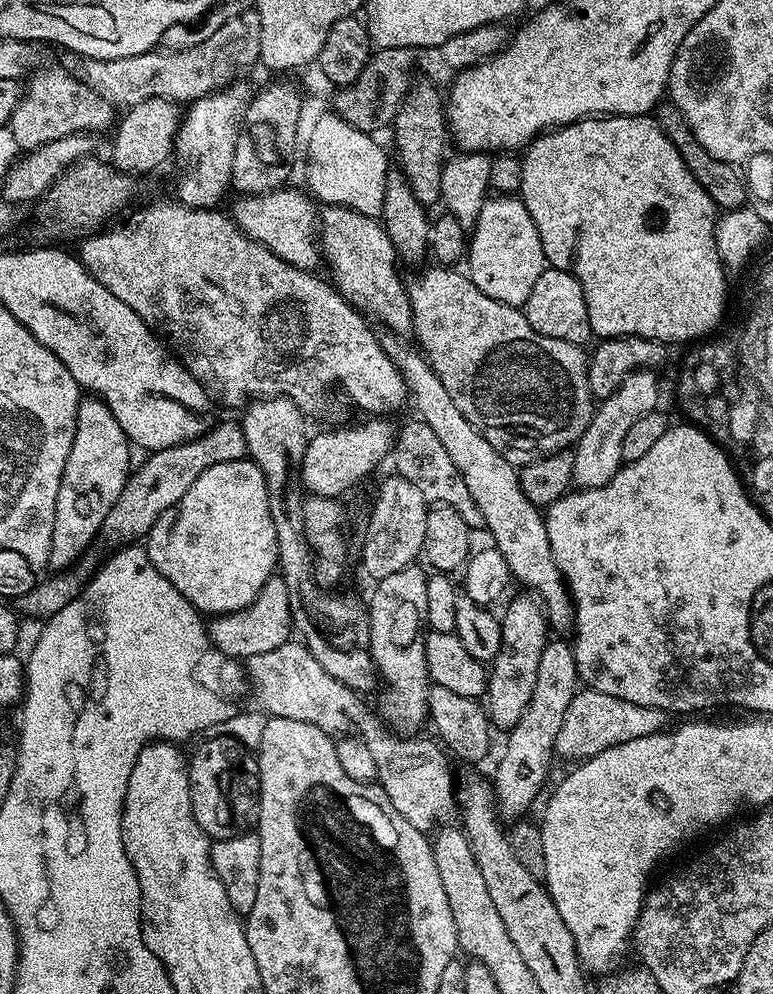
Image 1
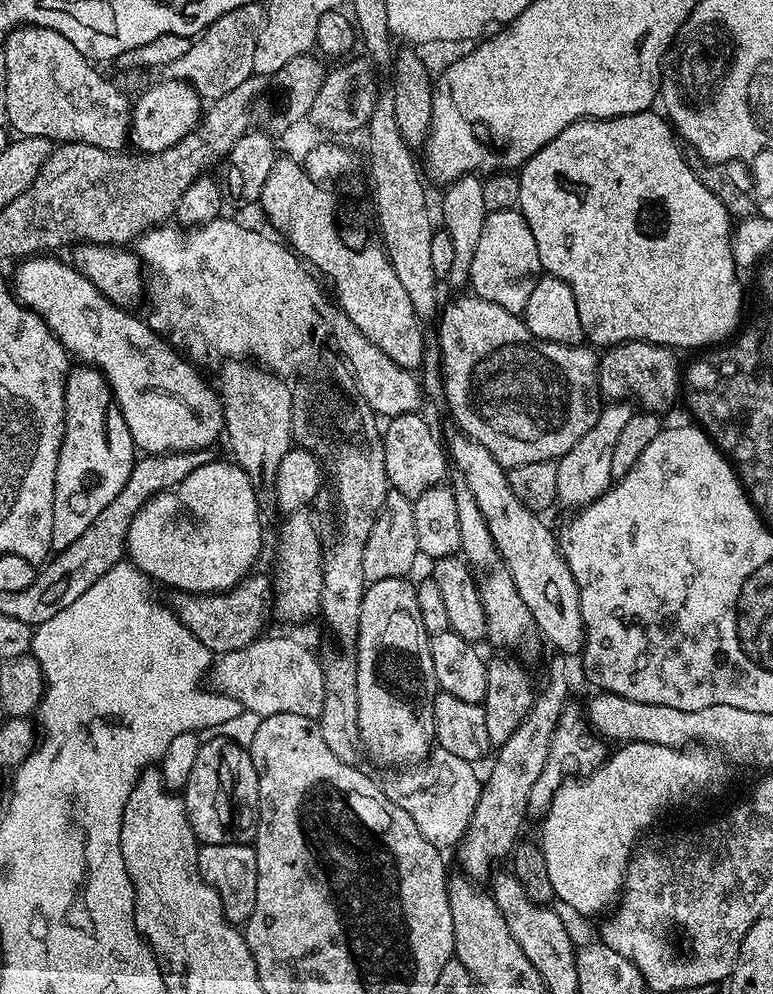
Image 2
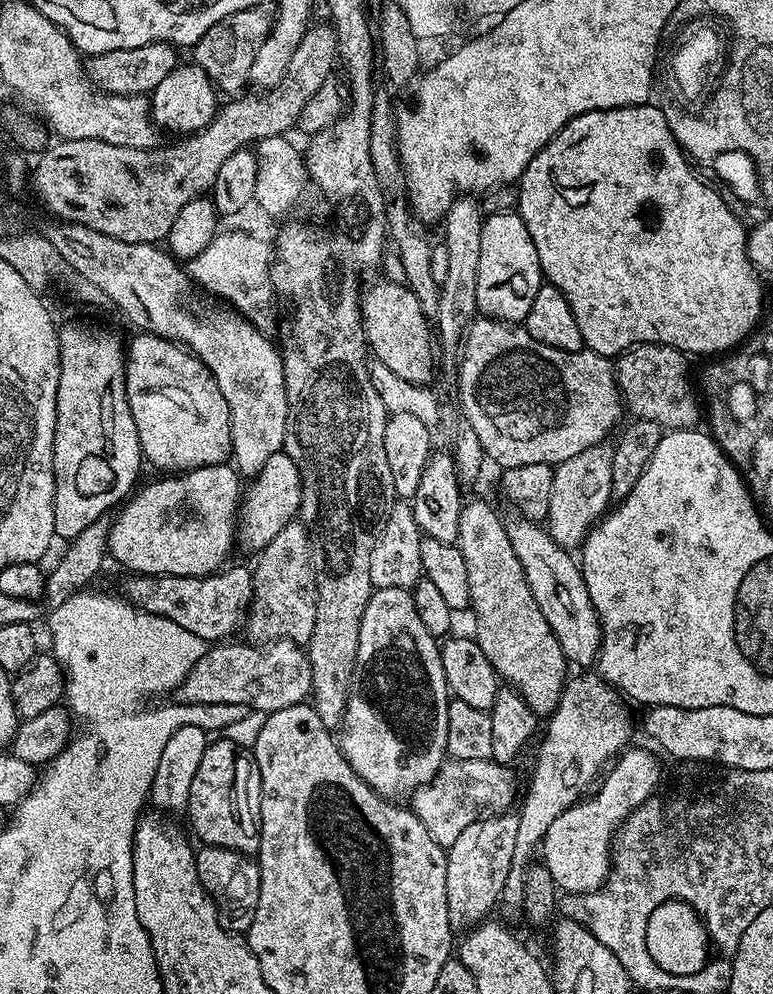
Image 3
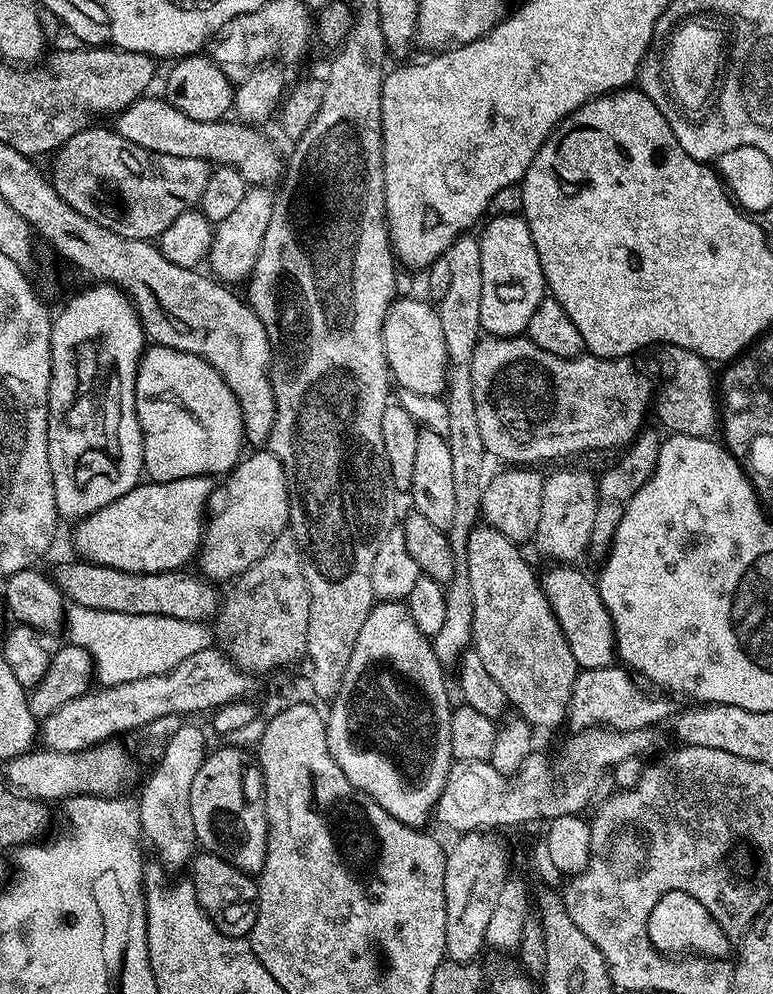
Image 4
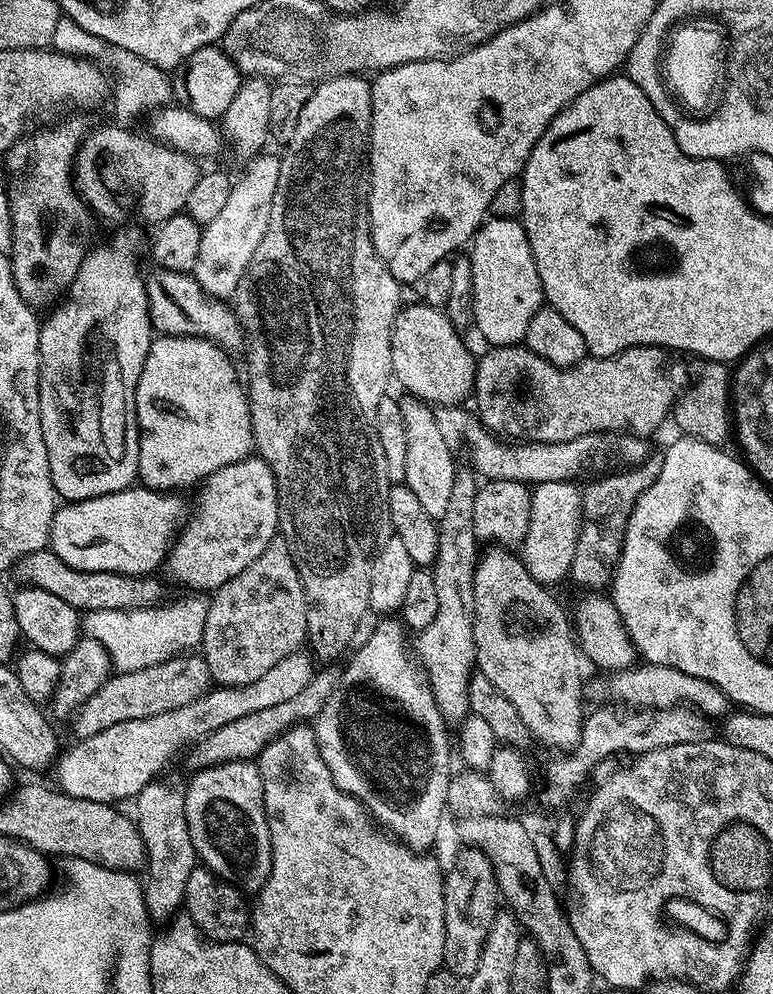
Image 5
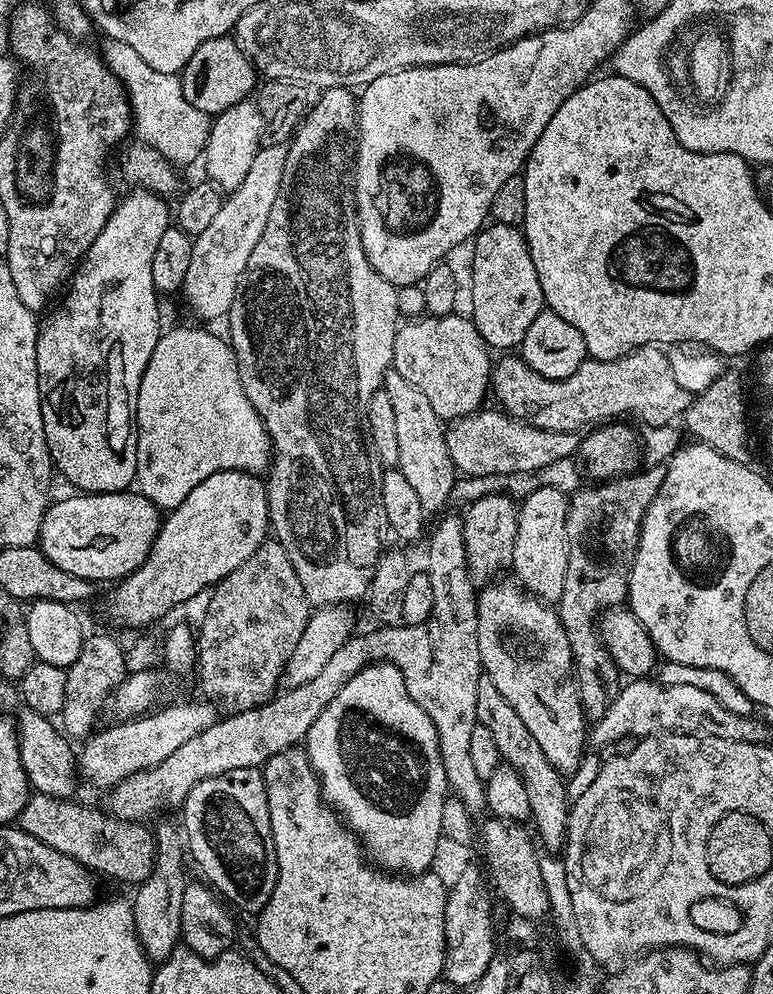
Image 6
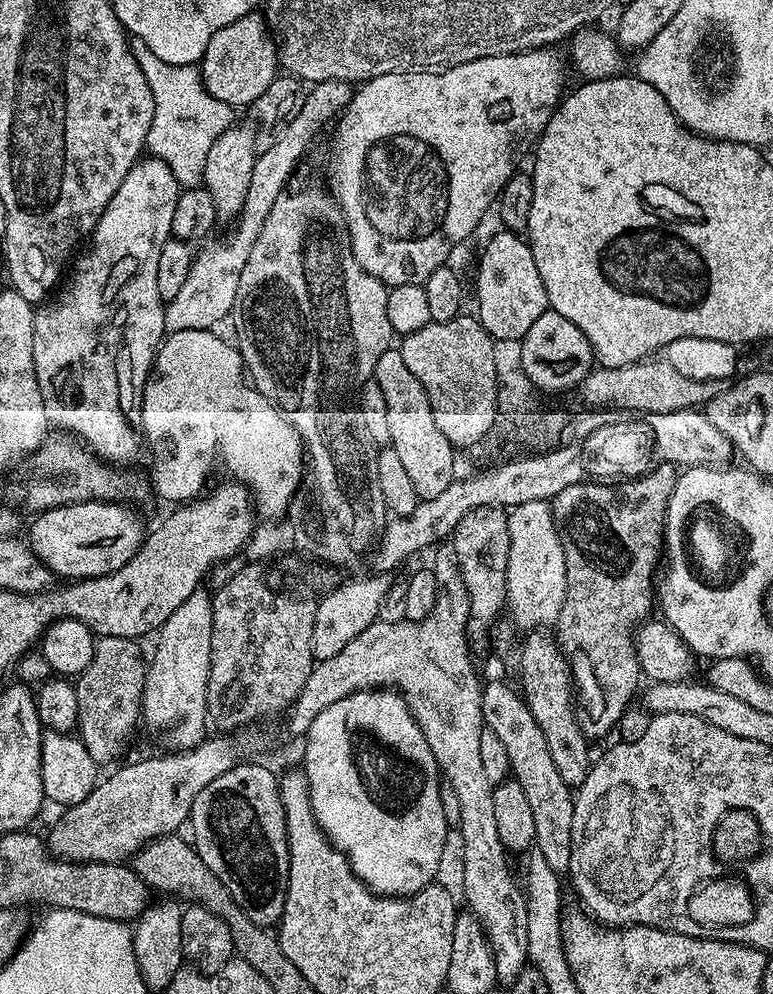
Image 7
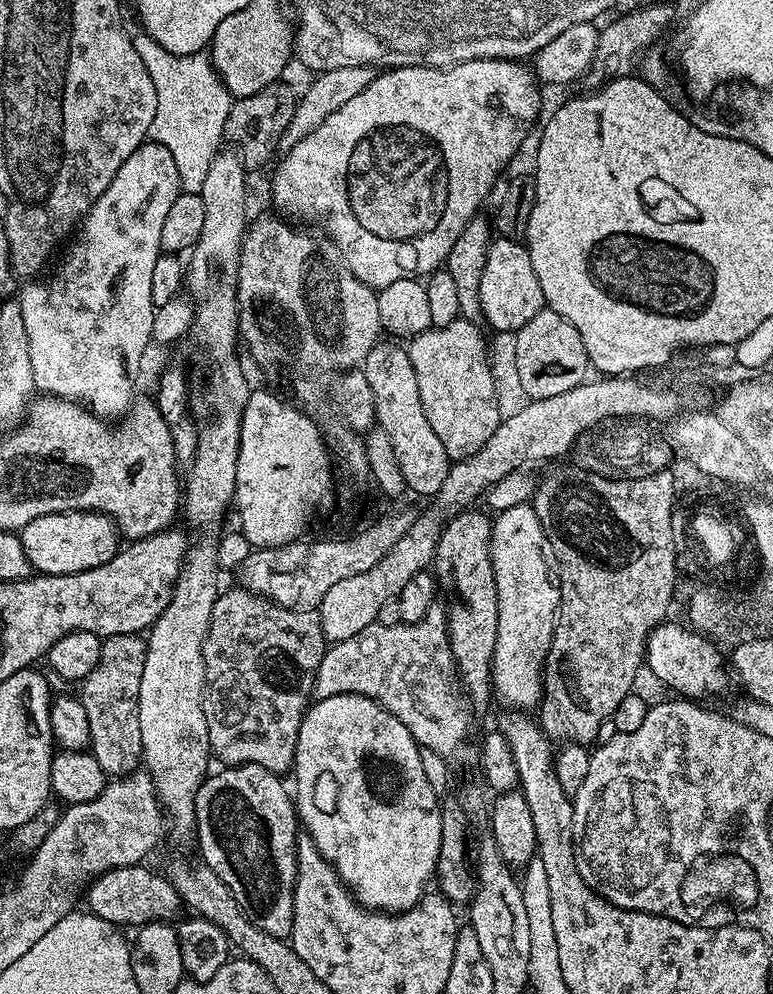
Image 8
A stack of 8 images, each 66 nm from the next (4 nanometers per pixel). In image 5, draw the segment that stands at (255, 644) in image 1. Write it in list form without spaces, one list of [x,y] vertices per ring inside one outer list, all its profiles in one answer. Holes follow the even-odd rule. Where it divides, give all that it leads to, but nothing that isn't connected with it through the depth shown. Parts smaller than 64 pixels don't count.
[[[51,547],[23,556],[14,566],[15,572],[21,585],[55,594],[57,598],[62,598],[62,602],[66,602],[66,606],[75,608],[81,614],[98,610],[154,608],[165,599],[164,588],[155,580],[155,575],[127,576],[102,570],[74,570],[74,566],[66,566],[66,562],[62,562],[62,558],[58,558]]]

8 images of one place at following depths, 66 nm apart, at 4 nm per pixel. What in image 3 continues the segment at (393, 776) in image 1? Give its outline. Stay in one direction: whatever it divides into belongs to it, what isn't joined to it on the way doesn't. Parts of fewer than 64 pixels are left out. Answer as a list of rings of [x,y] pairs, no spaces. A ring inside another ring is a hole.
[[[273,640],[263,646],[252,642],[232,644],[220,642],[209,647],[194,662],[194,666],[186,674],[186,678],[175,689],[174,696],[181,704],[241,704],[253,713],[267,714],[277,712],[286,706],[305,703],[312,694],[312,671],[307,651],[291,640]],[[445,759],[436,777],[412,793],[410,811],[420,819],[422,826],[426,826],[426,830],[430,830],[430,838],[447,850],[454,838],[458,838],[470,822],[481,819],[482,814],[500,814],[513,807],[512,776],[508,771],[505,765],[493,759]]]

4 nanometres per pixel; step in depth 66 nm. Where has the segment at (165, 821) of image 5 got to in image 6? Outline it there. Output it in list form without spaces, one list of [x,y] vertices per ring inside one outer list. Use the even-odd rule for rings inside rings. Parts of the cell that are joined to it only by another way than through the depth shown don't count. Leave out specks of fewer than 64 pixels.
[[[162,824],[155,827],[154,835],[156,839],[156,850],[153,855],[153,865],[151,876],[141,883],[135,892],[135,898],[132,898],[132,913],[134,914],[134,924],[136,936],[139,938],[140,945],[144,948],[149,961],[156,964],[164,963],[172,956],[173,950],[179,945],[182,918],[182,903],[185,893],[185,886],[188,883],[188,877],[184,872],[184,860],[186,864],[186,850],[181,840],[179,831],[170,825]]]

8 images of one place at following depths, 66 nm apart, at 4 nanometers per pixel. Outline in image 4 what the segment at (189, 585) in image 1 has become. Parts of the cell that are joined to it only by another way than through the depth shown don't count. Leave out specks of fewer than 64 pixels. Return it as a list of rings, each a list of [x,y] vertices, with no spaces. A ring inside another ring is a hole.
[[[207,476],[170,482],[141,482],[122,498],[79,521],[72,532],[77,557],[127,572],[174,572],[197,559],[204,538],[206,509],[214,491]]]

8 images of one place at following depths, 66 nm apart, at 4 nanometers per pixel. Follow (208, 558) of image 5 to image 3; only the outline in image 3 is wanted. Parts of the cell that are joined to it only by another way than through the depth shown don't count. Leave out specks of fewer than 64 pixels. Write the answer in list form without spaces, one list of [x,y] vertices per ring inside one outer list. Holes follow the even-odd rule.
[[[282,450],[270,454],[270,458],[266,458],[266,466],[262,466],[258,475],[251,477],[243,489],[235,543],[239,547],[241,544],[246,551],[252,552],[251,554],[263,552],[265,546],[276,537],[278,530],[282,530],[282,526],[297,519],[303,496],[302,477],[296,463]]]

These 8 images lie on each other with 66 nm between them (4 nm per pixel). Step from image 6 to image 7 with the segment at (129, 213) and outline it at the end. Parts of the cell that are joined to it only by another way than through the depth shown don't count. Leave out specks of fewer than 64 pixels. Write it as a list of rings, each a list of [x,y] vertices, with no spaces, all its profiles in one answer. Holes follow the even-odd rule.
[[[141,158],[136,161],[136,165],[129,170],[126,178],[122,178],[122,186],[110,198],[104,213],[100,215],[100,220],[96,224],[96,229],[92,231],[88,253],[75,261],[76,269],[72,272],[72,277],[65,279],[62,284],[64,293],[57,300],[49,299],[41,303],[35,309],[32,321],[34,322],[34,370],[38,378],[38,386],[42,390],[42,398],[46,406],[46,414],[57,429],[79,438],[99,459],[113,466],[128,466],[132,459],[139,452],[142,452],[142,436],[134,423],[133,413],[137,411],[138,401],[144,391],[145,379],[152,367],[153,360],[156,359],[156,349],[160,347],[166,333],[164,330],[164,305],[158,294],[158,254],[162,246],[172,236],[172,219],[174,218],[174,206],[178,202],[182,189],[179,182],[170,174],[170,166],[166,162],[155,158]]]

